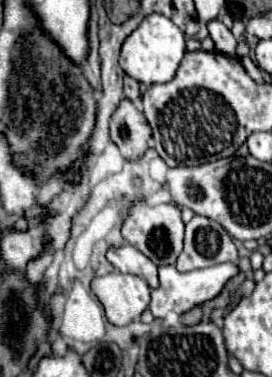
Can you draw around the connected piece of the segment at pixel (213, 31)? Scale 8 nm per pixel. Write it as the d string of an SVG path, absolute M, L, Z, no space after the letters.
M212 20L208 24L208 30L210 30L210 38L214 40L214 50L216 52L222 52L224 56L230 56L234 60L240 60L236 48L238 48L238 42L236 38L232 36L232 32L220 22L220 20Z

